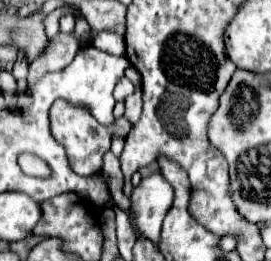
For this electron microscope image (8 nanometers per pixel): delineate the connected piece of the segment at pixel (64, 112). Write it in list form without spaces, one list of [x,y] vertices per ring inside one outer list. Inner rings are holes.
[[[56,100],[56,102],[52,104],[52,108],[50,108],[50,118],[52,118],[52,126],[50,126],[50,128],[52,128],[54,136],[56,136],[56,140],[66,148],[68,160],[70,160],[72,168],[74,168],[78,174],[96,174],[96,172],[100,172],[100,168],[92,168],[96,160],[90,160],[90,162],[88,162],[88,158],[90,158],[92,154],[102,156],[104,152],[108,152],[112,138],[114,138],[114,136],[122,136],[122,138],[125,138],[132,128],[130,122],[124,116],[115,119],[113,124],[104,126],[104,124],[100,124],[100,122],[90,114],[90,110],[88,110],[86,106],[72,104],[72,102],[68,102],[68,100]]]

